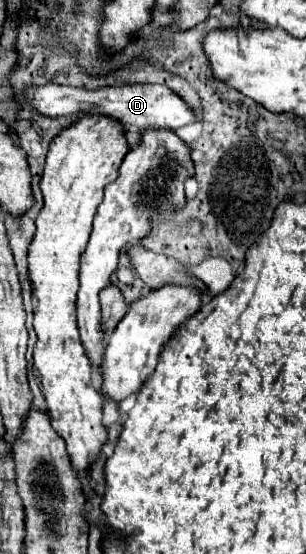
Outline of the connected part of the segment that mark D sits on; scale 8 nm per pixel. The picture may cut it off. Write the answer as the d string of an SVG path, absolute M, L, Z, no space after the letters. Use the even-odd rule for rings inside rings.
M120 83L112 87L100 87L96 91L62 87L62 85L42 85L42 87L30 87L28 99L32 101L34 109L40 115L50 115L50 117L62 117L62 115L76 117L80 113L100 113L122 121L126 127L138 127L138 129L146 129L150 125L180 129L184 125L196 123L196 111L166 85Z

